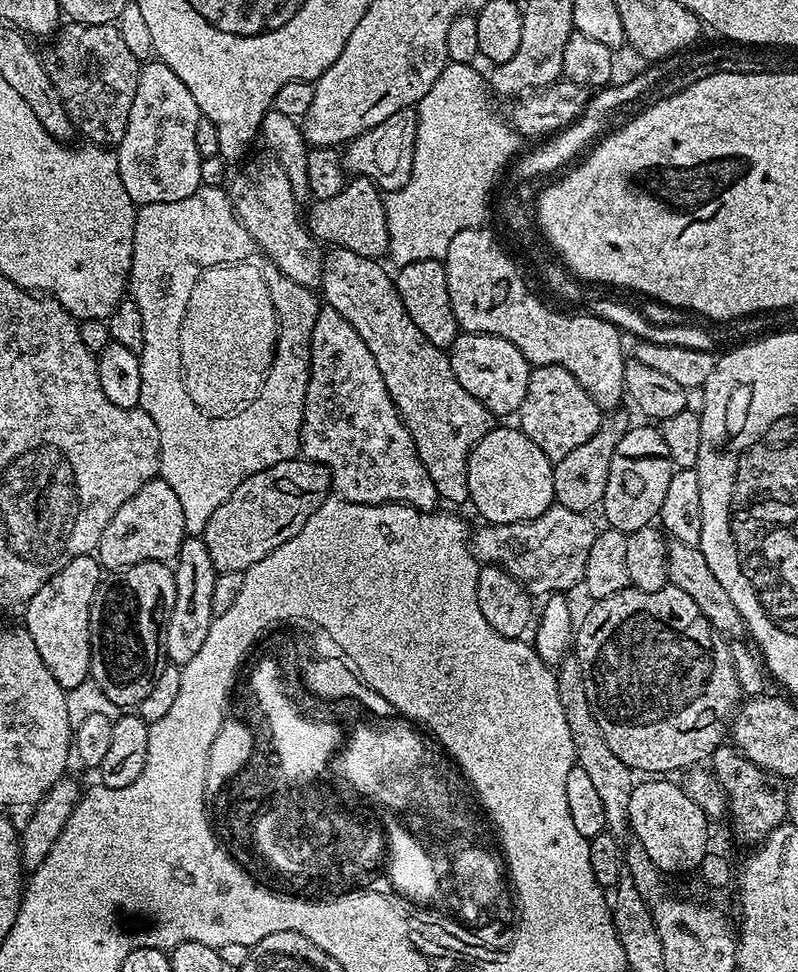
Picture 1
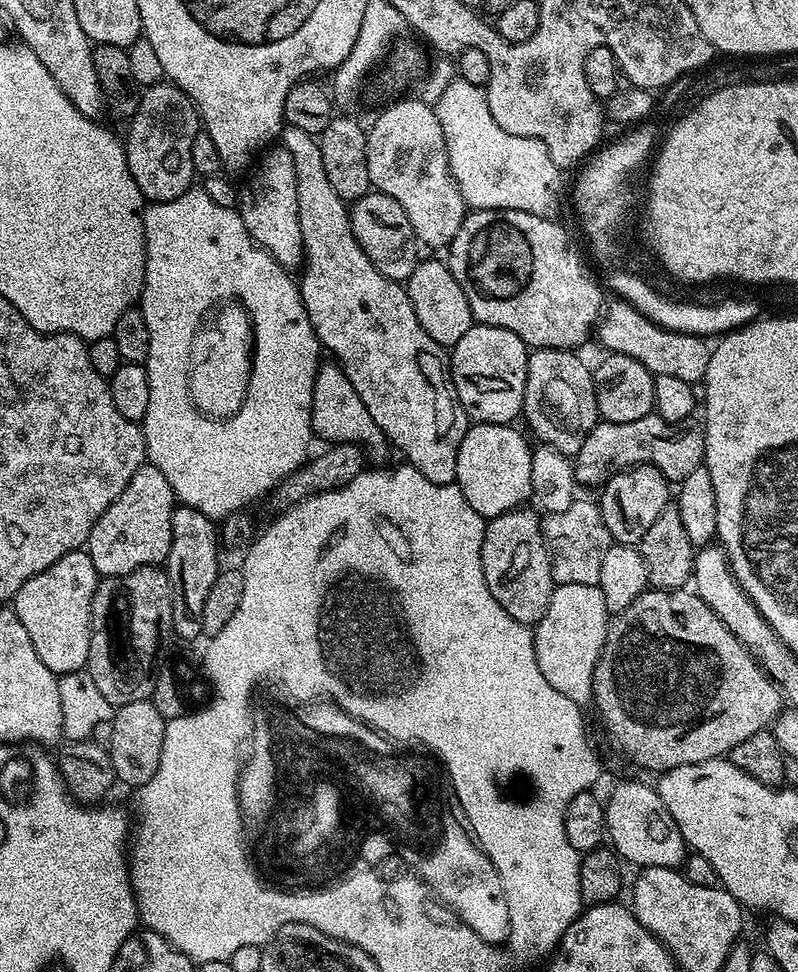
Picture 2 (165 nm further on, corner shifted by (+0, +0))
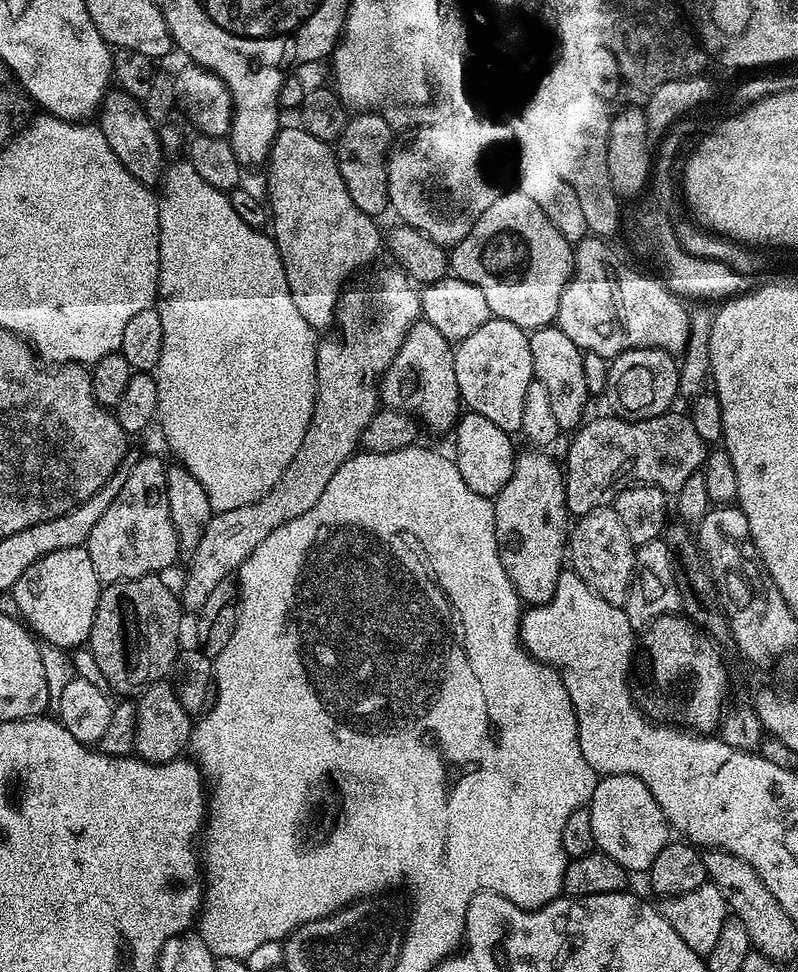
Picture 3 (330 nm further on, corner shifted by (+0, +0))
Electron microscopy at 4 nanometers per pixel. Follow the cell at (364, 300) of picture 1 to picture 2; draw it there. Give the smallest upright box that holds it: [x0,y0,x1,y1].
[282,127,470,484]

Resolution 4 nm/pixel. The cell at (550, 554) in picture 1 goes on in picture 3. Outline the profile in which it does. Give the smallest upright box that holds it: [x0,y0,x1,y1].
[570,507,636,606]

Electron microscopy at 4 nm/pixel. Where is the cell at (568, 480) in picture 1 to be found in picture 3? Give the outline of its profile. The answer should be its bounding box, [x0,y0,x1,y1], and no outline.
[606,348,680,420]

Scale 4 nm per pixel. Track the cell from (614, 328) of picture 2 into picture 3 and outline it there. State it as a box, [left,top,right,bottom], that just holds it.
[554,238,690,358]

